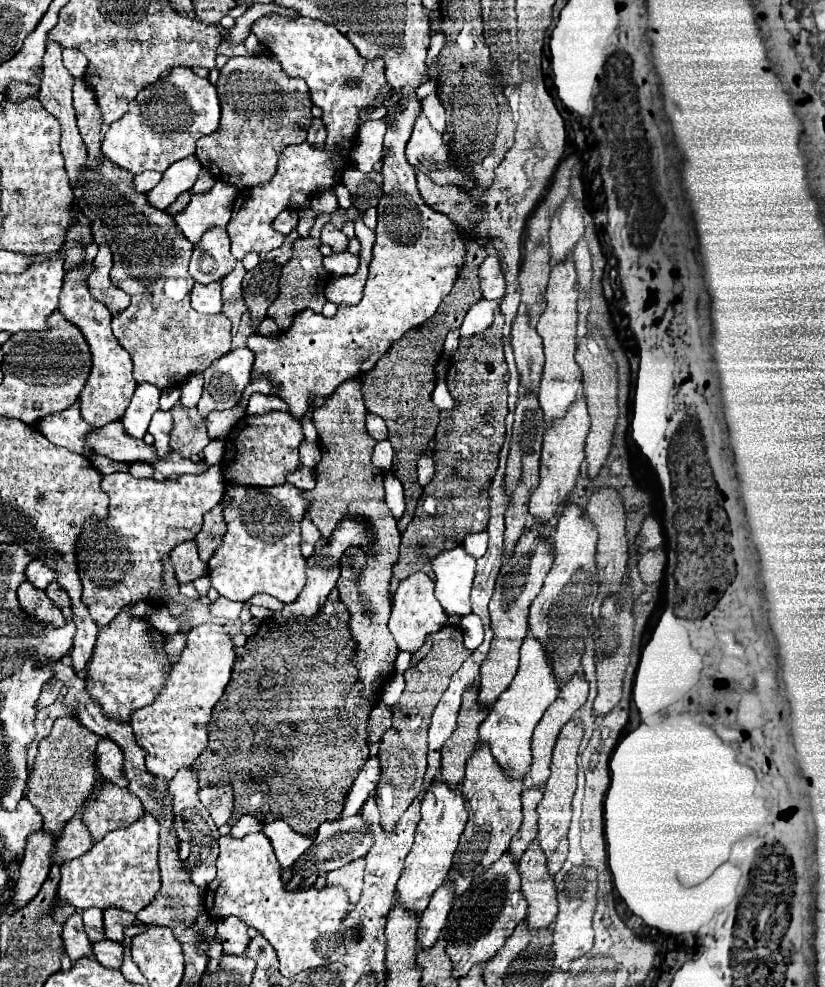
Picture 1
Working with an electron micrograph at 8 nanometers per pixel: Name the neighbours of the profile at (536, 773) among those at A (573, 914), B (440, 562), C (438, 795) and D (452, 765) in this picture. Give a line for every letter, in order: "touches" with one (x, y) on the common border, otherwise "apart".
A: apart
B: apart
C: apart
D: apart

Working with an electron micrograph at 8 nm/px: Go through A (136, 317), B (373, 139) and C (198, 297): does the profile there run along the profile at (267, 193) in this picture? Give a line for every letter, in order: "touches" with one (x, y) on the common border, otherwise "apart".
A: touches (188, 265)
B: touches (353, 145)
C: touches (208, 283)

